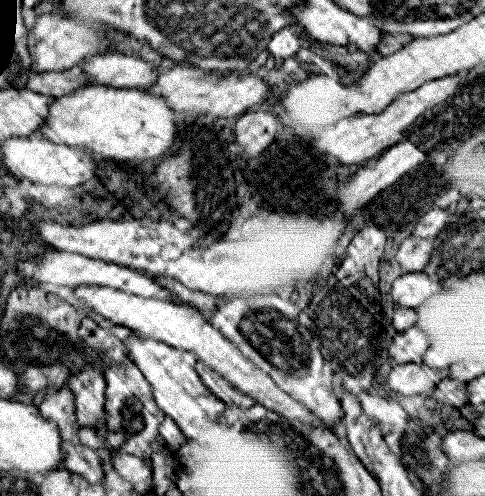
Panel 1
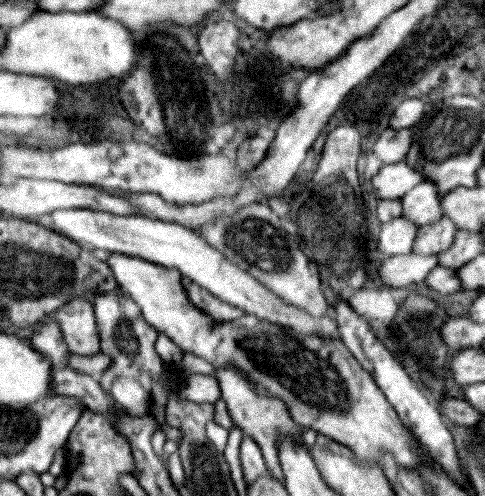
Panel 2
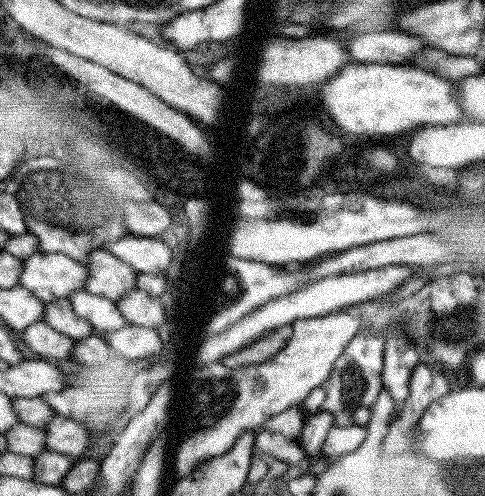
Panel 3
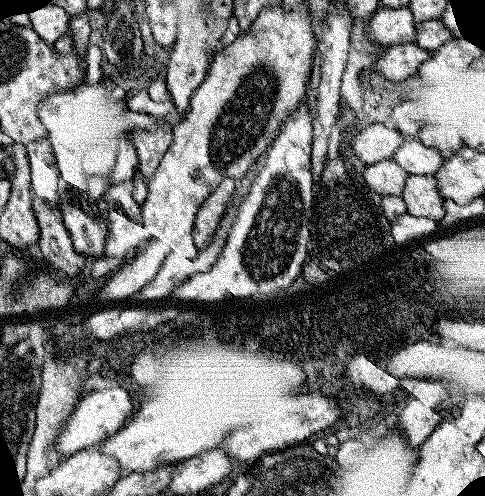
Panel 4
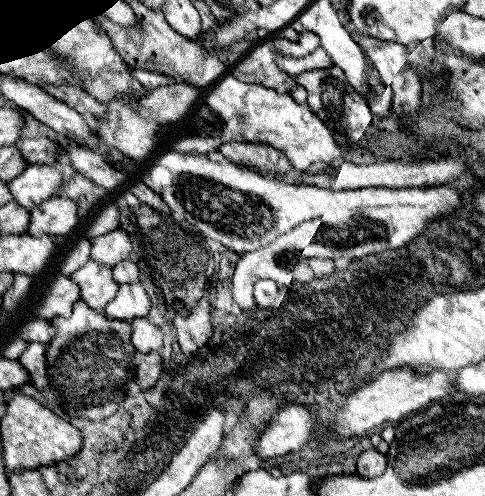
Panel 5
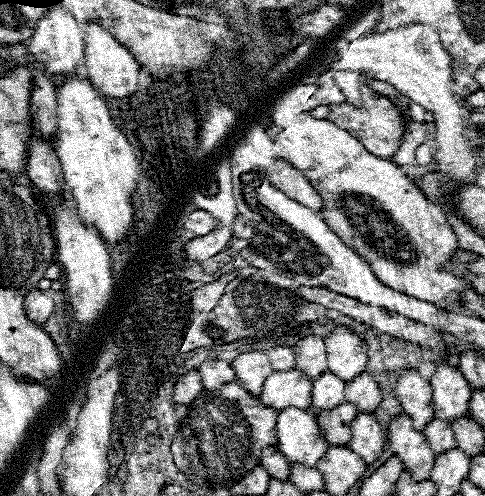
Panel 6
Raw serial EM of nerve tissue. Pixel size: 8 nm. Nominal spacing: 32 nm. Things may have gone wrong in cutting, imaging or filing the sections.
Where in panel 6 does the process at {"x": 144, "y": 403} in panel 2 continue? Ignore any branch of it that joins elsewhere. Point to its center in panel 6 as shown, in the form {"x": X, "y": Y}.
{"x": 379, "y": 126}

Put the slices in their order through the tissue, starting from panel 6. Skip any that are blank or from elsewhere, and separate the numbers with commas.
6, 5, 4, 3, 1, 2

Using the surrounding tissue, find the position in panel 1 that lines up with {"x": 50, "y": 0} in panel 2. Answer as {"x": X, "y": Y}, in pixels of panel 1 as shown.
{"x": 92, "y": 73}

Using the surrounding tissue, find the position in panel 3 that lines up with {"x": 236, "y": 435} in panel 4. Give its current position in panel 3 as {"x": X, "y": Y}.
{"x": 321, "y": 64}

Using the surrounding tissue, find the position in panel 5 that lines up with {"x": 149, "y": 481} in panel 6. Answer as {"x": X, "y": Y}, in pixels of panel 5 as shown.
{"x": 98, "y": 450}

